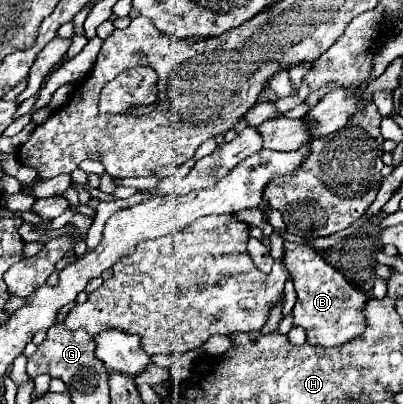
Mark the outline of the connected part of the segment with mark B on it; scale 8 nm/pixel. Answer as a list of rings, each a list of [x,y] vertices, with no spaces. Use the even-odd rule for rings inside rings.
[[[289,243],[283,257],[297,291],[297,303],[293,307],[293,325],[299,325],[307,331],[307,343],[333,347],[347,343],[365,331],[365,303],[369,301],[367,293],[353,285],[339,269],[327,263],[319,251],[305,243]]]

